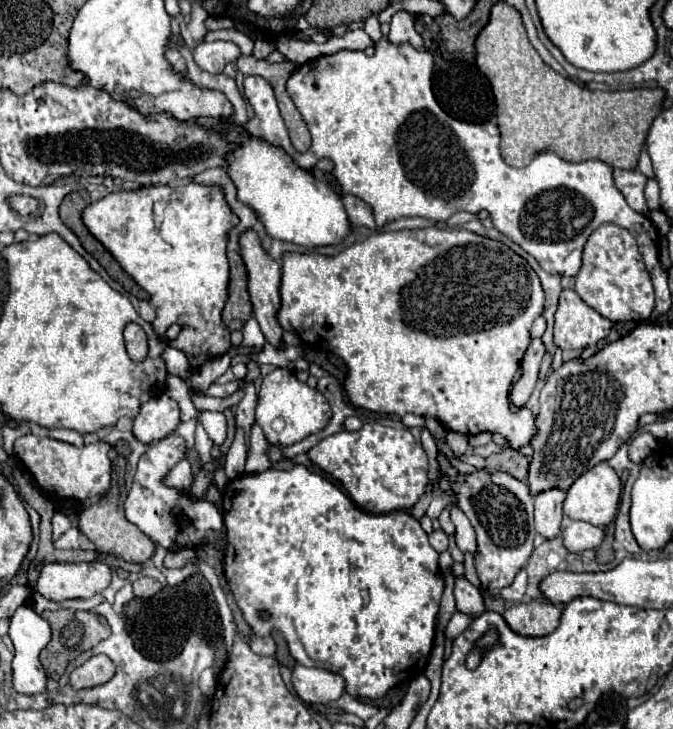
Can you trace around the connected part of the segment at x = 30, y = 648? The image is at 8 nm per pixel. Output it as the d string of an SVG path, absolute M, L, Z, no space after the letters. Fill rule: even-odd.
M19 606L11 618L11 628L9 628L9 636L13 640L15 646L15 658L13 658L13 688L19 694L41 694L45 692L45 684L47 684L47 676L45 670L39 662L39 652L49 644L51 640L51 626L47 624L47 620L43 620L41 616L37 616L33 612L31 606Z

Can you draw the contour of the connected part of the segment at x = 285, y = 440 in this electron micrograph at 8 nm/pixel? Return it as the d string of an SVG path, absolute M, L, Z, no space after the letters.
M275 368L271 374L263 378L257 398L255 422L263 428L269 444L291 446L307 438L309 434L323 430L329 424L329 420L331 420L331 406L327 404L325 396L319 390L309 388L305 382L299 382L291 370Z

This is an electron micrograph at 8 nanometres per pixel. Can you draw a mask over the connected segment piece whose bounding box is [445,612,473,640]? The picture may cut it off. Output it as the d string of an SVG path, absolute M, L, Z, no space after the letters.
M455 612L453 614L453 618L449 620L449 624L445 626L445 638L449 638L449 640L455 640L469 624L471 624L471 616L465 616L465 614L461 614L461 612Z

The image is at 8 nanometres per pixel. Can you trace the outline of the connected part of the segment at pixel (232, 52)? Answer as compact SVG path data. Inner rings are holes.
M201 42L197 48L195 48L195 62L201 70L209 72L209 74L221 74L225 64L229 62L235 62L237 58L241 56L237 44L233 42Z

